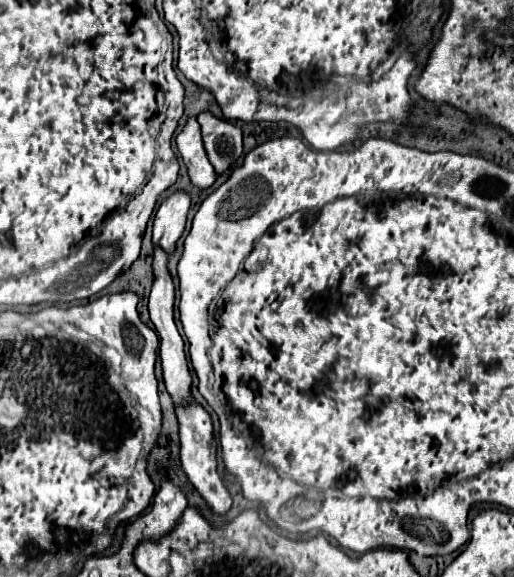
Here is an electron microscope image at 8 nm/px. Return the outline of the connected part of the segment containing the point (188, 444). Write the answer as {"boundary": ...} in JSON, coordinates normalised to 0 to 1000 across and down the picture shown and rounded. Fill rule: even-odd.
{"boundary":[[[374,697],[358,707],[342,704],[342,718],[346,718],[346,731],[350,731],[350,766],[354,766],[350,797],[354,797],[354,811],[366,825],[366,832],[374,835],[374,842],[385,849],[385,856],[409,877],[409,884],[424,894],[436,894],[451,877],[451,860],[436,846],[436,839],[432,839],[432,832],[420,818],[420,763],[416,763],[416,752],[412,752],[412,728],[409,728],[405,714],[393,704],[385,704],[381,697]]]}

